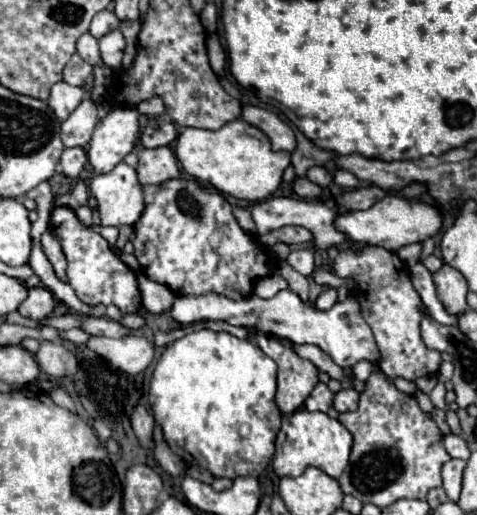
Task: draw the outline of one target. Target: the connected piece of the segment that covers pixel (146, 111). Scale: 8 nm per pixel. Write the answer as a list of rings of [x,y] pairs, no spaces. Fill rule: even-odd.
[[[153,97],[153,99],[149,99],[149,101],[139,103],[139,105],[137,105],[137,111],[139,111],[141,115],[147,115],[147,117],[159,117],[159,115],[165,113],[165,105],[163,105],[161,97]]]

